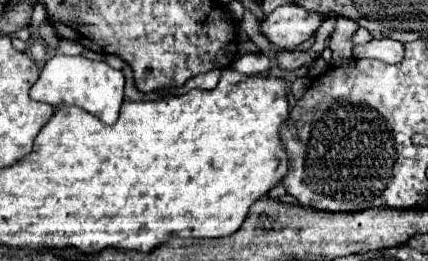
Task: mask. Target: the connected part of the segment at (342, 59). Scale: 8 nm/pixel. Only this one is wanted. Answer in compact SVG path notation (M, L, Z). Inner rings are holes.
M347 17L337 19L337 29L329 39L329 47L333 51L331 65L345 65L351 61L351 49L353 49L351 37L357 29L359 25L353 19L347 19Z

